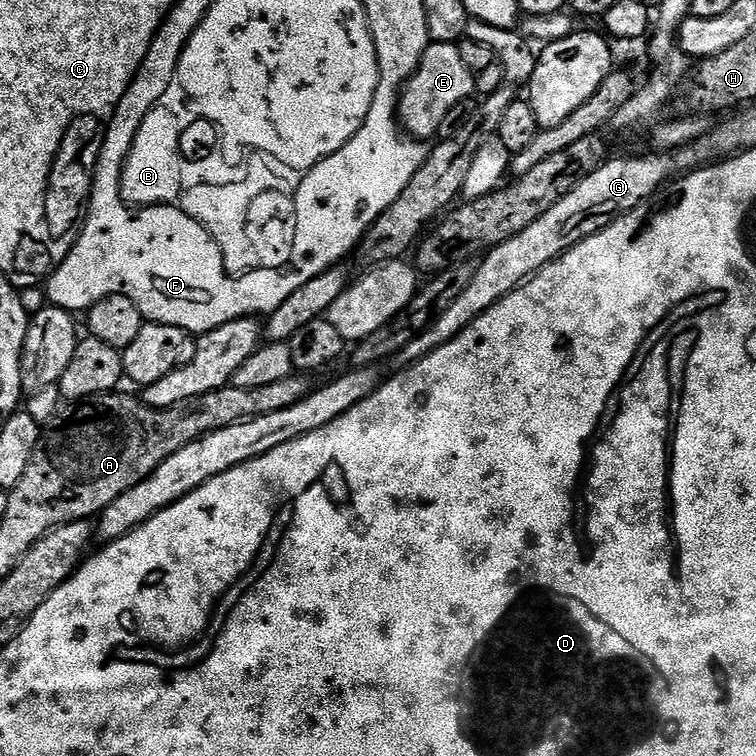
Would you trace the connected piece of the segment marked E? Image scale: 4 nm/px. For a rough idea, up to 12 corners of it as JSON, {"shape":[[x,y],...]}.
{"shape":[[429,43],[398,96],[409,137],[428,142],[476,92],[456,44]]}

